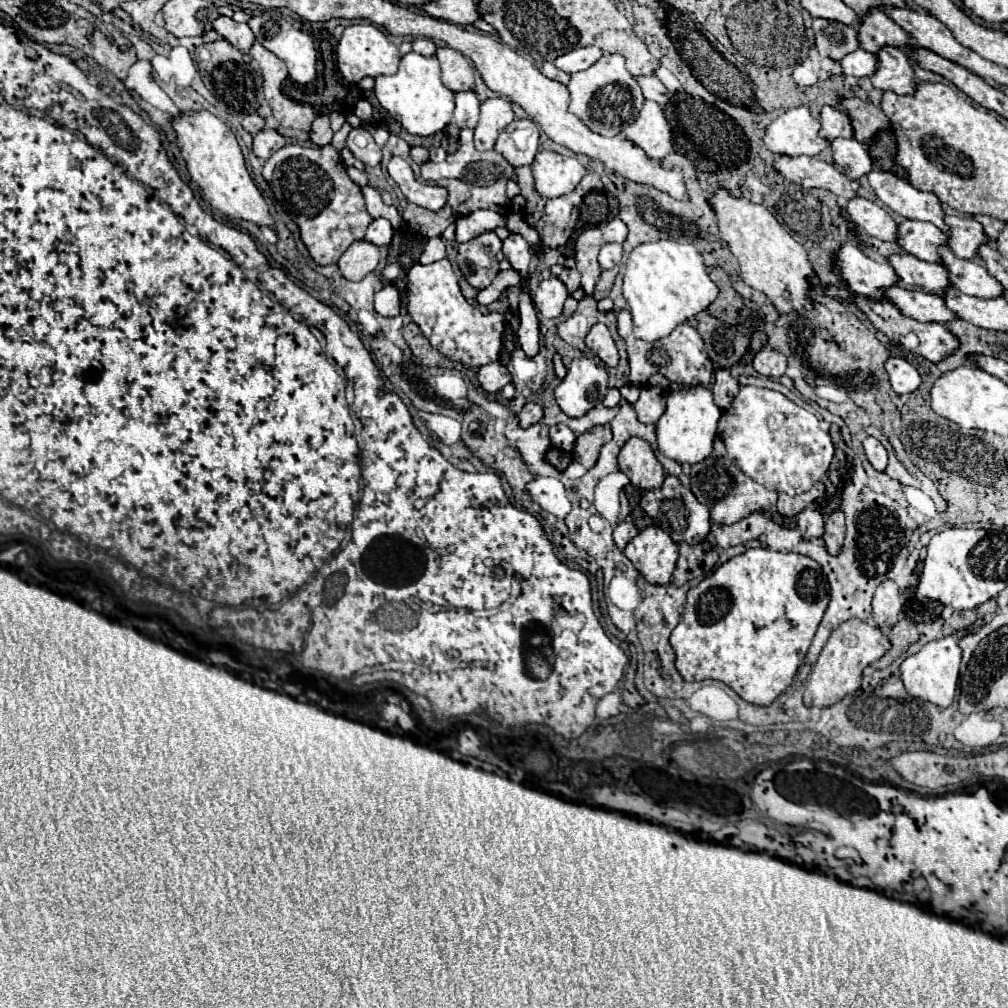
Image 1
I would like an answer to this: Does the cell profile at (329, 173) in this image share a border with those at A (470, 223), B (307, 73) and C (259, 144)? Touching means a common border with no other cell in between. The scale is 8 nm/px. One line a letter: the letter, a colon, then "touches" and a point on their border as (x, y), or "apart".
A: apart
B: apart
C: touches (275, 152)

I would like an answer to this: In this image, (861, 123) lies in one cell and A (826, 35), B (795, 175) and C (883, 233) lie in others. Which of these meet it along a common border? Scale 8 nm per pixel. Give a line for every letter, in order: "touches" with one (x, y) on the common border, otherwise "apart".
A: apart
B: apart
C: apart

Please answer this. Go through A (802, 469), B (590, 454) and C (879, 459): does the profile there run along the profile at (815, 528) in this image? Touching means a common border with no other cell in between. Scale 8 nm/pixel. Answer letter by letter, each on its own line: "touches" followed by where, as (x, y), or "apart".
A: apart
B: apart
C: apart

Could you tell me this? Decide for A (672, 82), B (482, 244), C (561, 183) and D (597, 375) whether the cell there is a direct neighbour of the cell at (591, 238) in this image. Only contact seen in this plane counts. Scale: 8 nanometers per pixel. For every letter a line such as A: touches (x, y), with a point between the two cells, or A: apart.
A: apart
B: apart
C: apart
D: apart

